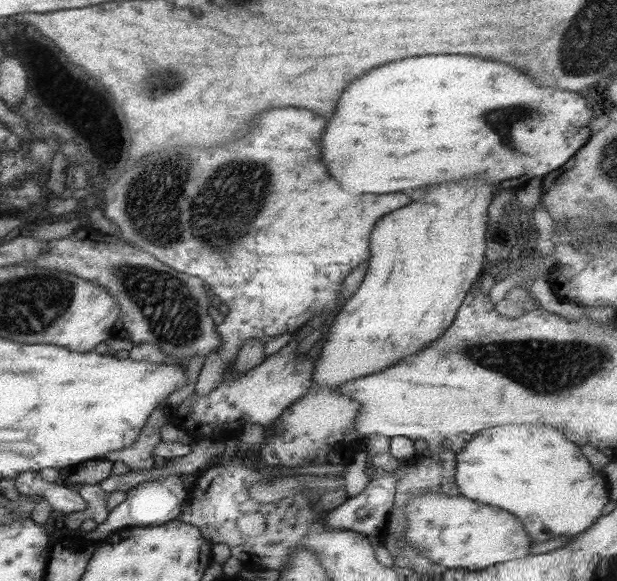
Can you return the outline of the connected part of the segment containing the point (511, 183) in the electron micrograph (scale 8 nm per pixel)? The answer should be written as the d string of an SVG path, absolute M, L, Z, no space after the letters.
M433 55L433 57L407 57L403 61L393 61L393 63L387 63L387 65L381 65L381 67L375 67L371 69L369 73L365 73L365 77L359 77L357 81L353 81L341 95L341 99L337 101L337 111L333 115L333 119L327 123L327 129L323 133L323 139L321 139L321 147L323 147L323 163L329 171L329 175L341 185L343 191L347 193L373 193L373 195L383 195L383 193L397 193L397 191L405 191L405 189L419 189L419 187L427 187L427 185L439 185L441 181L457 181L457 179L485 179L487 183L493 185L495 191L501 189L513 190L518 189L524 183L527 183L529 179L533 177L542 177L546 173L559 169L571 156L575 155L575 152L588 141L588 137L592 134L591 126L591 108L587 106L585 99L581 95L558 87L545 87L531 81L531 77L527 71L517 69L515 66L507 65L505 62L490 60L484 57L471 57L471 55Z

